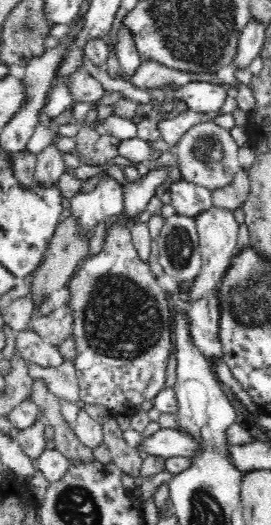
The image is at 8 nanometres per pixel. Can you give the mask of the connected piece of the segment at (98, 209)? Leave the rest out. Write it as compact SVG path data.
M106 175L98 186L88 193L75 193L66 206L75 220L79 239L91 239L101 221L120 213L123 207L123 184Z

